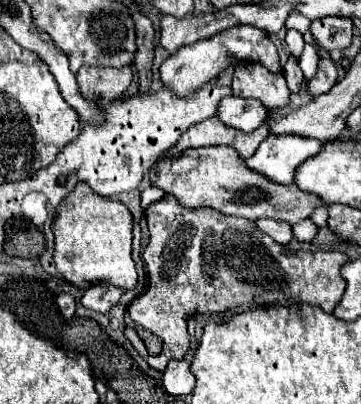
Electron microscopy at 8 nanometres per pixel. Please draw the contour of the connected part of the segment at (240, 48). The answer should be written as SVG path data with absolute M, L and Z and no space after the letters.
M241 25L241 27L231 27L223 33L217 33L209 39L201 39L197 43L191 43L189 47L181 47L177 53L173 53L169 59L165 59L159 67L159 77L165 89L169 89L173 95L177 95L179 99L187 99L191 95L195 95L197 91L201 91L201 87L205 87L211 79L217 77L217 73L221 73L229 61L257 61L263 67L267 67L273 73L279 73L279 55L277 49L273 45L273 41L269 39L269 35L257 27L249 27L249 25Z

